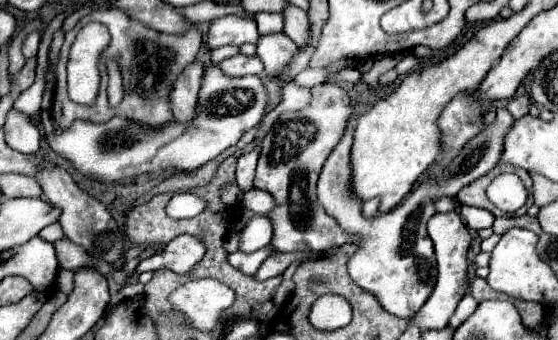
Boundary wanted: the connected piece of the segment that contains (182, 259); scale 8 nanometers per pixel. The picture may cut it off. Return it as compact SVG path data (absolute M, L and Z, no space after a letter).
M183 234L183 236L175 238L173 242L169 242L165 252L143 260L135 272L139 274L145 270L159 270L165 266L177 274L187 274L203 258L203 254L205 254L205 246L203 246L201 238Z

